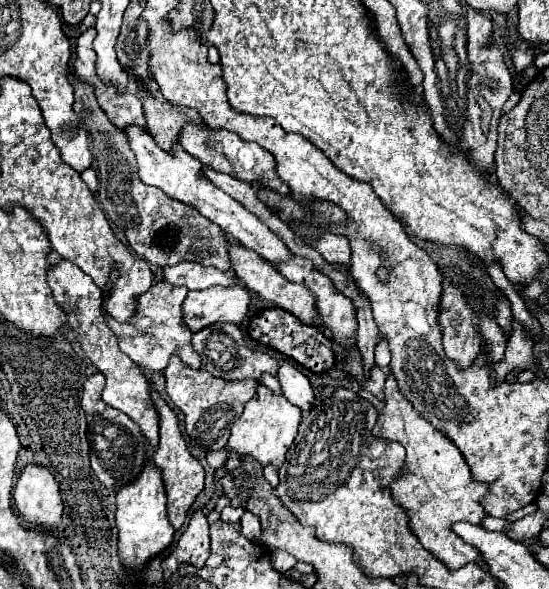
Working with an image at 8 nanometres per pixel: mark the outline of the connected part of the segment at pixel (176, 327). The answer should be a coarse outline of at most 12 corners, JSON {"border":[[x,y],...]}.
{"border":[[154,283],[136,315],[106,315],[120,349],[144,371],[170,355],[202,361],[182,323],[188,287]]}

